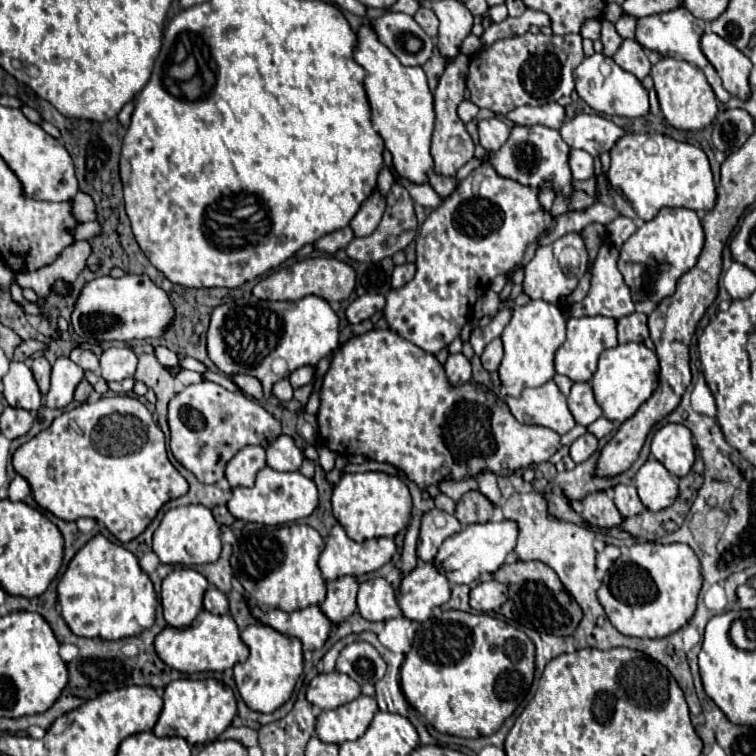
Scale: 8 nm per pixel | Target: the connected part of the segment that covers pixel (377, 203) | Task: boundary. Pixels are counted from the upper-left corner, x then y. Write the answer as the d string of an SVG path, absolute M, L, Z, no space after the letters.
M375 190L361 206L361 210L355 214L355 218L349 222L353 234L357 238L363 238L367 234L371 234L371 230L375 230L375 226L379 224L379 218L383 216L385 210L385 198Z

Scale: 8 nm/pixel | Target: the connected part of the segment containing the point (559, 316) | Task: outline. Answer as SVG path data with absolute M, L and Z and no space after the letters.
M531 300L529 304L515 308L511 322L503 330L505 356L499 366L499 394L519 396L527 386L543 386L555 376L555 350L565 342L565 314L559 306L545 300Z

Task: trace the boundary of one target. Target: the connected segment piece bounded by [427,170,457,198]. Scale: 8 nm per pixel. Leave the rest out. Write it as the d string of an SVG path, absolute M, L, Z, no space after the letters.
M429 170L427 176L429 176L429 184L437 190L437 194L439 194L441 198L447 198L447 196L457 188L457 184L455 184L453 178L443 178L443 176L435 174L433 170Z

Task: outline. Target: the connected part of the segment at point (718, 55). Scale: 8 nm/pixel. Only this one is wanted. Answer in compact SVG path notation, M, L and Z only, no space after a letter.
M705 32L701 38L701 48L707 60L715 66L717 74L721 76L725 90L731 96L737 96L739 100L747 100L751 96L749 88L749 72L751 72L751 60L747 54L725 42L713 32Z

